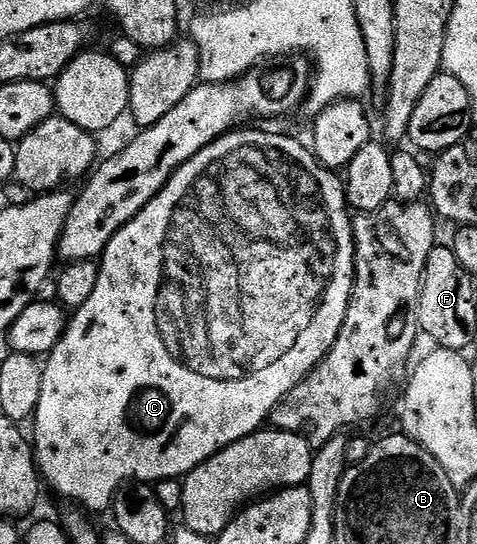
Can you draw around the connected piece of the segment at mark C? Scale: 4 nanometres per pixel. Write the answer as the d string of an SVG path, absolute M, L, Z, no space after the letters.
M235 129L227 134L220 136L216 142L208 144L203 151L196 153L181 169L176 172L166 183L156 198L148 204L131 223L126 223L112 237L112 241L106 246L105 251L100 256L100 266L98 268L98 284L92 291L91 297L84 302L82 307L73 312L69 320L66 334L50 352L42 368L42 388L40 389L40 405L34 411L32 426L34 426L34 435L32 434L32 446L36 452L36 462L43 480L50 482L50 487L54 491L59 491L66 499L71 499L71 504L79 508L90 511L102 511L113 504L116 496L130 484L138 485L157 485L163 479L181 480L192 469L196 469L204 461L208 461L216 453L220 453L228 445L240 441L244 437L254 434L269 420L270 415L283 397L289 393L298 383L301 383L323 359L326 354L334 347L334 342L338 340L340 329L346 320L346 314L350 308L350 300L354 294L354 228L352 226L352 215L348 210L346 201L346 189L341 178L338 179L333 170L325 167L319 161L313 150L306 147L298 139L293 139L290 135L273 135L270 131L242 131Z

